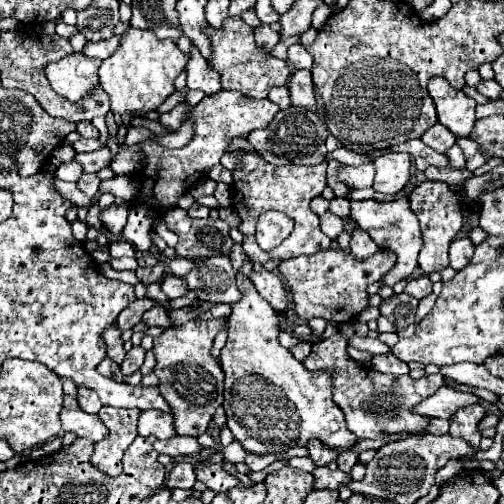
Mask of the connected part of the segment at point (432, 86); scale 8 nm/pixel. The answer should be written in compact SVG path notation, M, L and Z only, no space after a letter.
M444 77L430 79L428 93L434 99L438 121L446 125L456 137L468 137L476 121L476 115L474 115L476 101L464 95L462 91L454 89Z

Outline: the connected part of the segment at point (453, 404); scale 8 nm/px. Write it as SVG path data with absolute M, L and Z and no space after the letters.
M440 387L432 397L420 401L412 411L430 419L432 417L450 419L452 411L456 411L456 407L462 407L464 403L480 403L480 399L470 393L460 393L450 387Z

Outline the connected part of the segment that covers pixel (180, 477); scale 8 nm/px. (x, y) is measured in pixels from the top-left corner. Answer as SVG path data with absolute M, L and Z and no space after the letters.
M176 463L168 475L168 489L192 489L196 483L194 467L190 463Z

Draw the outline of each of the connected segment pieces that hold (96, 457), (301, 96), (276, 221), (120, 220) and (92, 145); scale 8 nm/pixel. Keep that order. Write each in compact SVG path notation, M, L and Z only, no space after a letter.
M102 407L100 421L108 425L108 437L94 445L94 453L90 457L92 465L106 473L106 475L120 475L122 473L122 455L128 445L136 439L136 423L140 411L136 409L116 409L116 407Z
M296 69L294 75L290 77L288 89L290 89L290 99L292 99L294 107L304 107L304 109L316 111L316 97L314 97L314 85L312 85L310 71Z
M267 211L262 214L256 225L256 240L264 251L279 246L293 231L294 221L278 211Z
M112 203L110 207L106 207L102 213L100 213L100 221L102 225L108 229L108 233L112 235L118 235L122 233L124 225L126 225L126 217L128 217L128 209L124 205L118 205L118 203Z
M78 139L74 145L74 151L76 153L84 153L84 151L96 151L100 147L100 141L98 139Z

